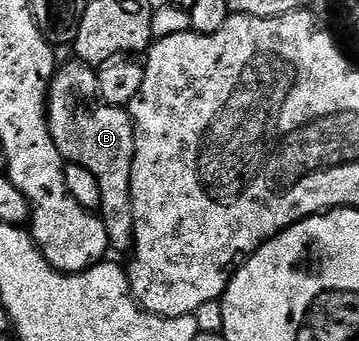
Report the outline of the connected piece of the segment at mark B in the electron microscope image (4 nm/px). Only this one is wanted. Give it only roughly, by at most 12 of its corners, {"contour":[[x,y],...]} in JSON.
{"contour":[[62,69],[47,103],[66,163],[99,180],[114,251],[133,249],[133,121],[96,73]]}

